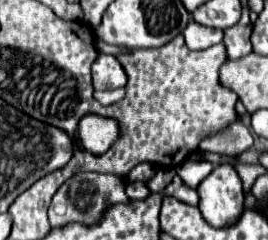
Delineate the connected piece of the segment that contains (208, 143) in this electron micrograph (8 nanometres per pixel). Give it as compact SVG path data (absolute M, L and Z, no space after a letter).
M242 121L232 123L232 127L228 127L228 131L224 131L224 135L216 133L206 137L199 145L199 149L202 151L226 155L228 159L236 159L250 147L252 147L252 135L248 133L248 129L244 127Z

